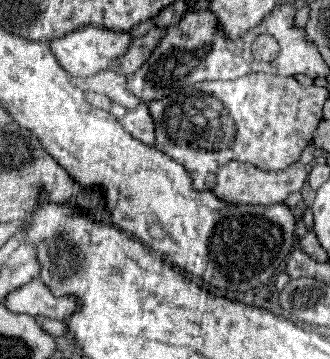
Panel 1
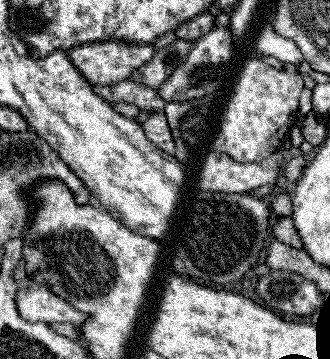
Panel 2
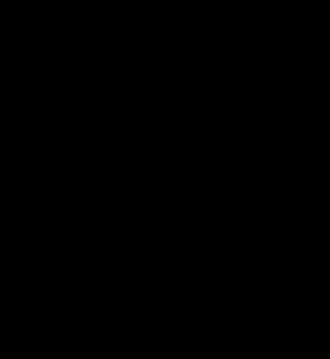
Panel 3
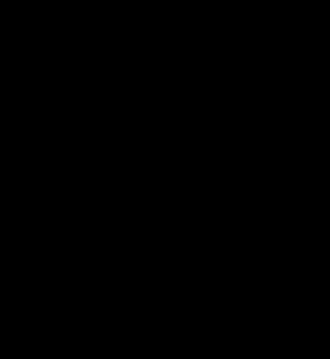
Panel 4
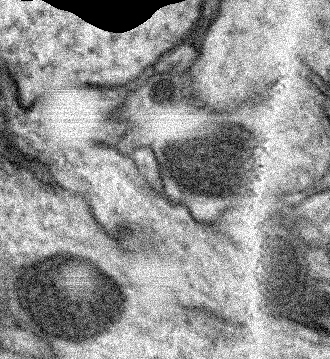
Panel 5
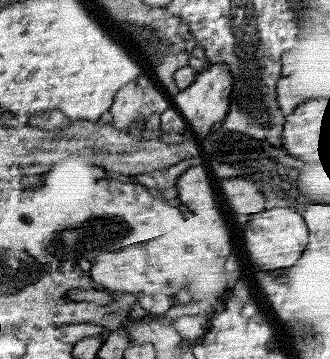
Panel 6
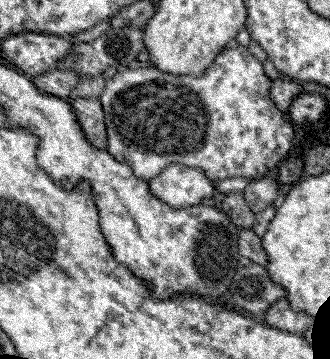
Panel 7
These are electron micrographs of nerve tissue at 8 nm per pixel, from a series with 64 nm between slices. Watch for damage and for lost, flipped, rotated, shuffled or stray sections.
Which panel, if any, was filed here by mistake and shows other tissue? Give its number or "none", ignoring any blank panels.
6

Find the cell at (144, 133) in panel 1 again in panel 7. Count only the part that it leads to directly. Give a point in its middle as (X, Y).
(89, 112)

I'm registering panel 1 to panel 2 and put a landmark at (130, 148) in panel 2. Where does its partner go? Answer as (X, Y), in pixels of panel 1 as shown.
(108, 139)

